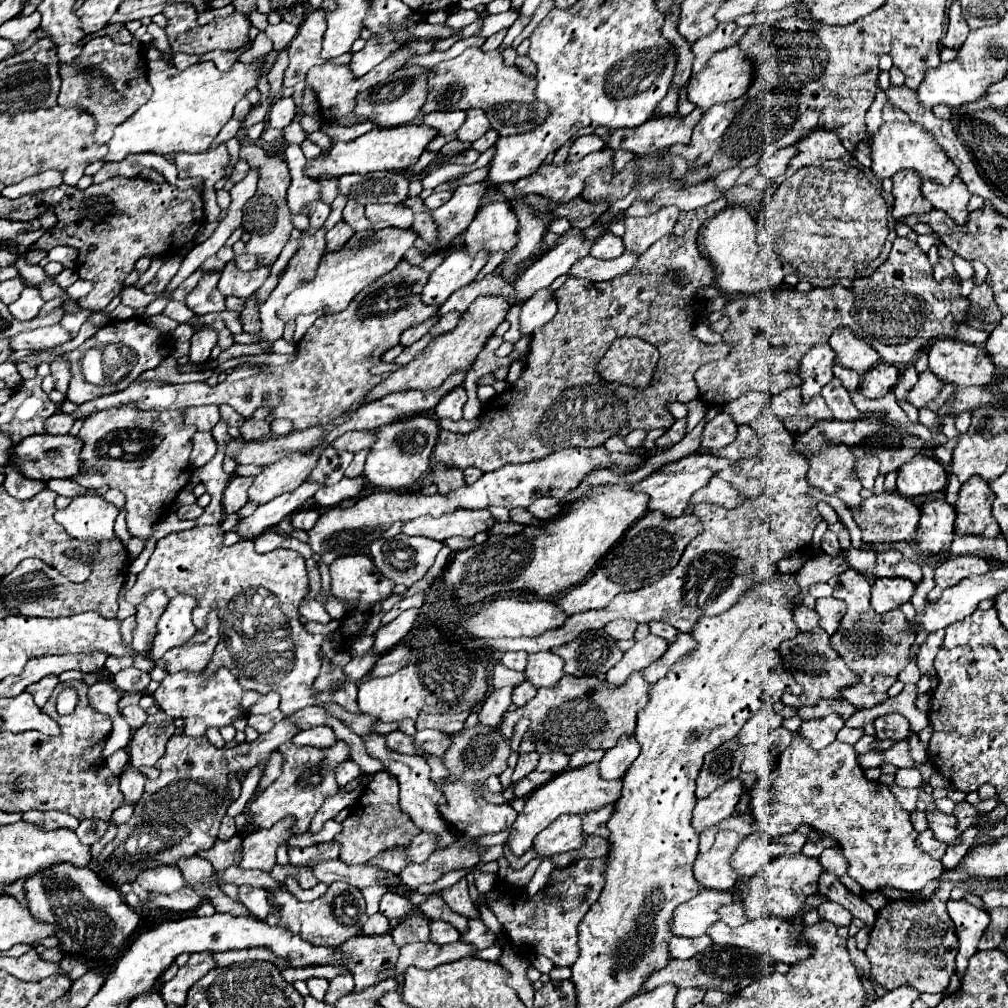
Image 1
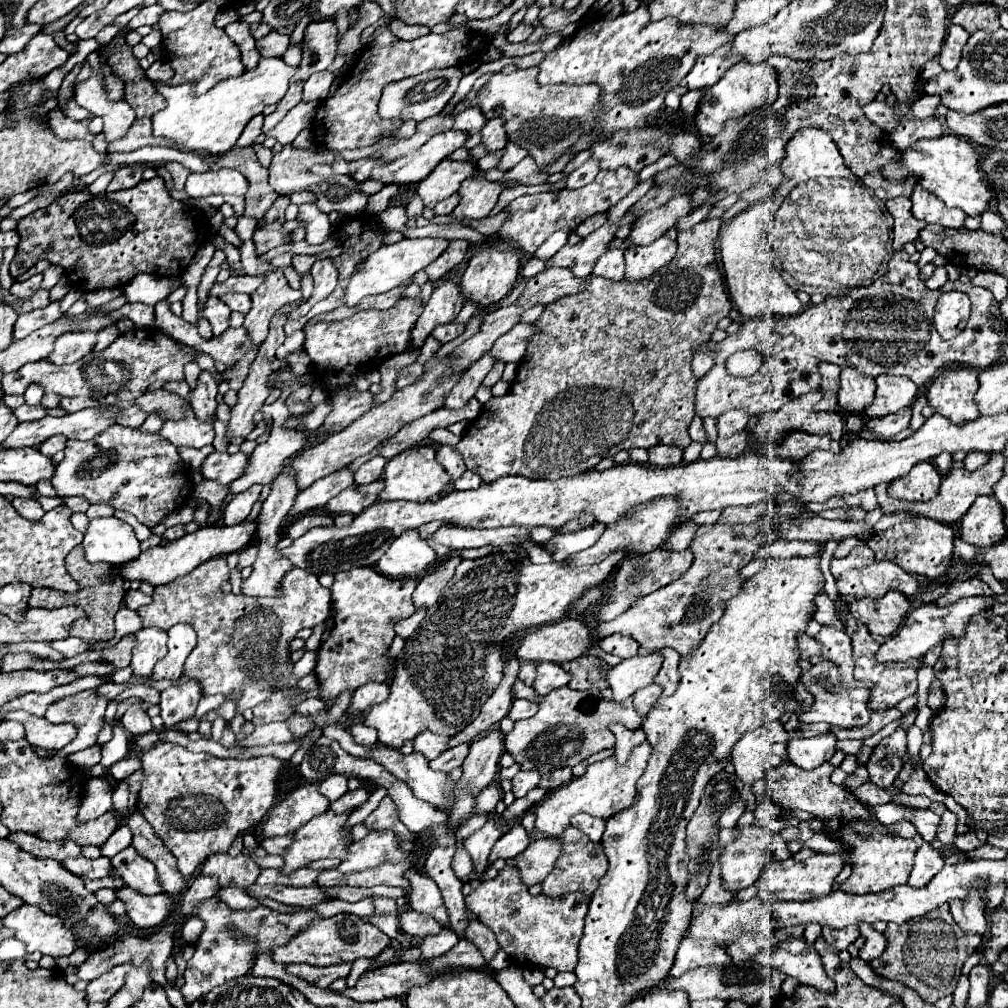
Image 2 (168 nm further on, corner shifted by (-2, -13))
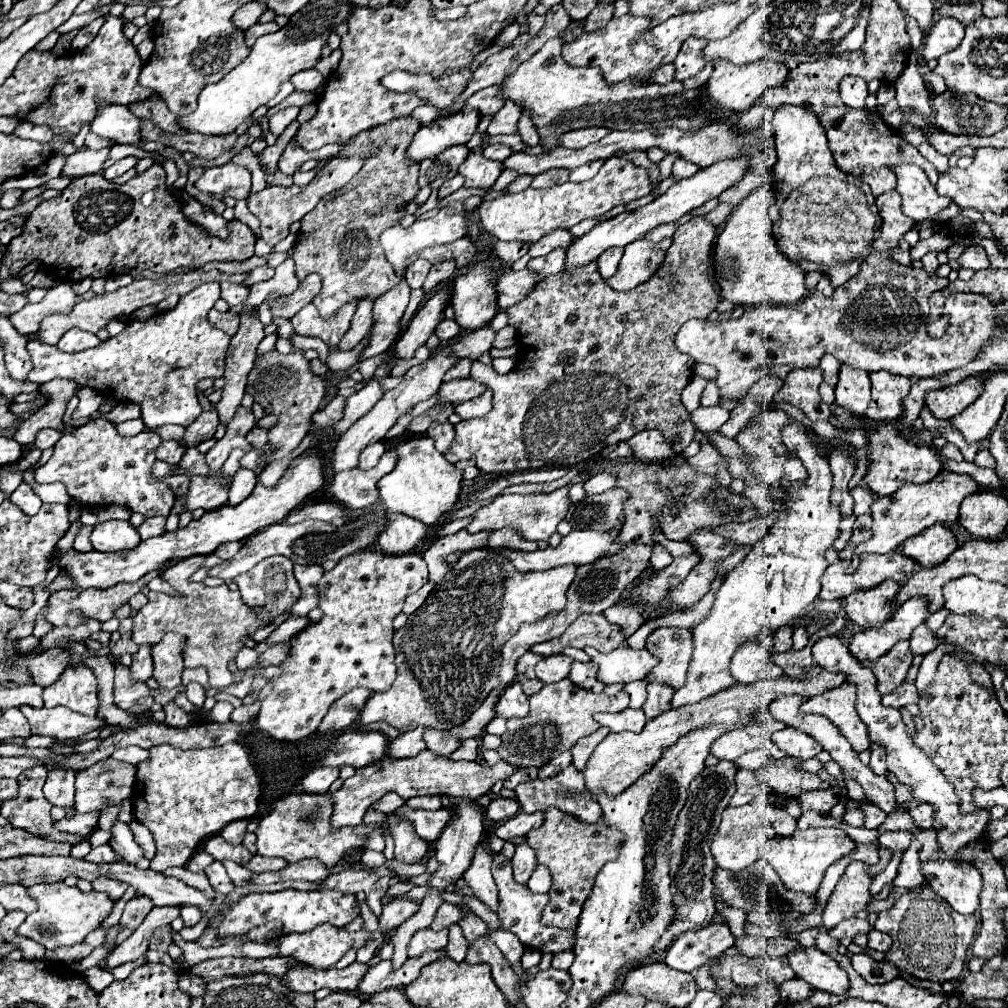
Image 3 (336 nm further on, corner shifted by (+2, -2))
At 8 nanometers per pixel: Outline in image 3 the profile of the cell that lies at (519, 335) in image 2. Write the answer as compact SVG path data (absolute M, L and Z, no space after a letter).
M484 326L470 332L468 336L462 336L454 352L458 352L460 358L478 360L484 352L490 352L494 348L494 340L496 340L496 330L492 330L492 326Z

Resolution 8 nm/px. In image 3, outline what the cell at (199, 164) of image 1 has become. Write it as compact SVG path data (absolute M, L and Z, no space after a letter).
M228 162L224 166L206 168L200 180L196 182L200 192L208 192L214 196L232 196L232 198L248 198L250 192L250 172L244 166Z

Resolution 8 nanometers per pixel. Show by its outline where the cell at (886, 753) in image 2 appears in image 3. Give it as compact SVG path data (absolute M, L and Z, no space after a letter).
M870 744L870 768L874 774L886 774L886 748L882 744Z

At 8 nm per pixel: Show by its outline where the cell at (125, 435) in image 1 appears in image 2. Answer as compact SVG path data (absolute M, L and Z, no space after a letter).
M114 425L98 439L68 441L64 459L56 465L50 483L58 497L78 495L90 503L108 503L136 515L146 527L154 527L192 497L192 483L188 483L186 475L180 475L182 467L176 445L160 439L158 433L140 433L138 429Z

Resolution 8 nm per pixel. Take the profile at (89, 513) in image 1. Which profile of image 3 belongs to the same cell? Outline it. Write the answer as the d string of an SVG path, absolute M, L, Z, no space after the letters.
M106 520L94 526L90 542L98 552L118 552L122 548L134 548L138 544L138 530L126 520Z

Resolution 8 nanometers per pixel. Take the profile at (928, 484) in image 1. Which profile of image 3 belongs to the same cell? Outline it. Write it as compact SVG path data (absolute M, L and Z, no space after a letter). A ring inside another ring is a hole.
M892 424L876 426L876 428L868 426L866 434L868 434L868 442L872 444L872 452L870 452L870 466L868 466L868 474L864 476L864 482L876 494L882 494L882 496L892 494L904 484L926 484L942 470L942 458L932 446L906 444L906 438ZM874 430L884 430L884 432L874 438Z

